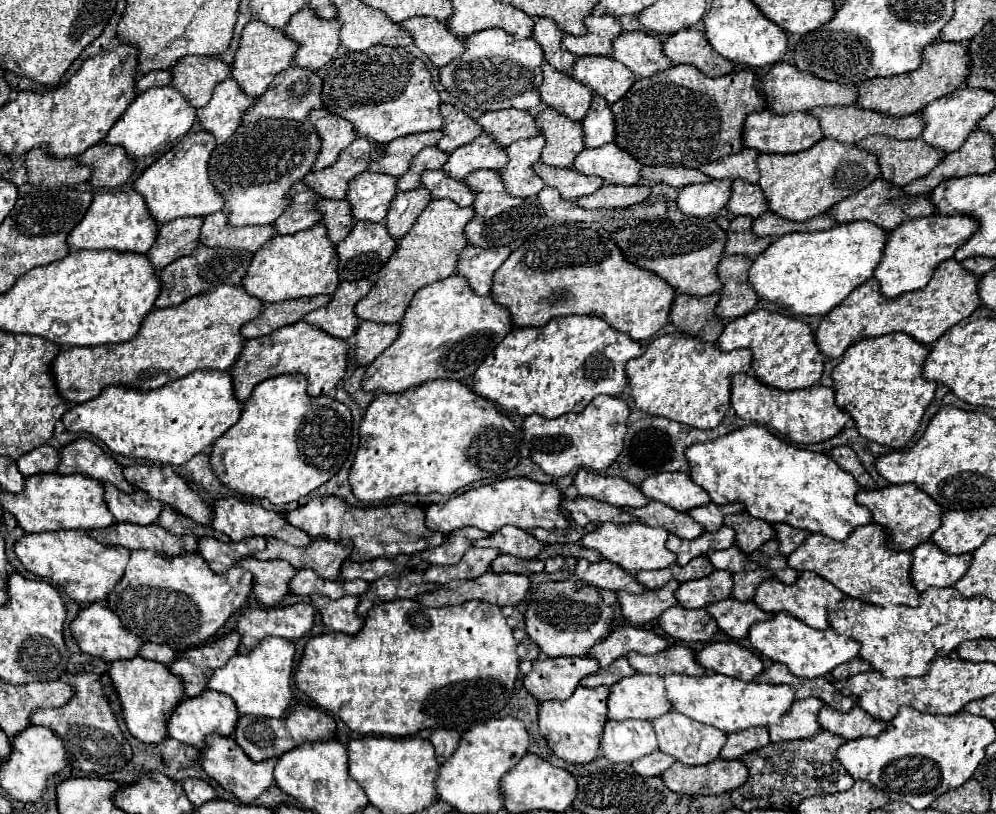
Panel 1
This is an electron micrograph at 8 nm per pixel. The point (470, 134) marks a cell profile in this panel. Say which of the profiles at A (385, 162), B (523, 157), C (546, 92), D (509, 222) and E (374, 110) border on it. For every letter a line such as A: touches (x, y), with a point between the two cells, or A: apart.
A: touches (441, 137)
B: apart
C: apart
D: apart
E: touches (441, 116)

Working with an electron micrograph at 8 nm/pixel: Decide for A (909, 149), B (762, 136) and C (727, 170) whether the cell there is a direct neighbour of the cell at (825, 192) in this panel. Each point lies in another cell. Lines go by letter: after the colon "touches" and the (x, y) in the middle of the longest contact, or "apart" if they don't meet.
A: touches (871, 154)
B: touches (792, 152)
C: touches (757, 169)

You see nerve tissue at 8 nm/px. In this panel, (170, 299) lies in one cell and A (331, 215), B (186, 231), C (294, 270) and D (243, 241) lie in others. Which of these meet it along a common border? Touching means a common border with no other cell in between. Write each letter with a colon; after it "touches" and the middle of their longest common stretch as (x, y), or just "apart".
A: apart
B: touches (178, 258)
C: touches (246, 269)
D: touches (226, 248)

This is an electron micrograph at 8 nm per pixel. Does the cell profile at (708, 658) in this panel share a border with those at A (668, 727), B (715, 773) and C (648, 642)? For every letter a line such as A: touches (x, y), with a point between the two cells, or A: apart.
A: apart
B: apart
C: apart

